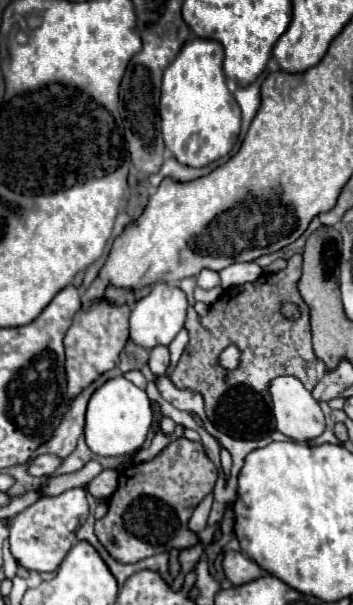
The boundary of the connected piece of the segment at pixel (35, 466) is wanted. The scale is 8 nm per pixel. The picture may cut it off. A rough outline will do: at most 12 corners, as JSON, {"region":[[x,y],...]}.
{"region":[[40,455],[28,463],[32,475],[50,477],[62,465],[58,455]]}

